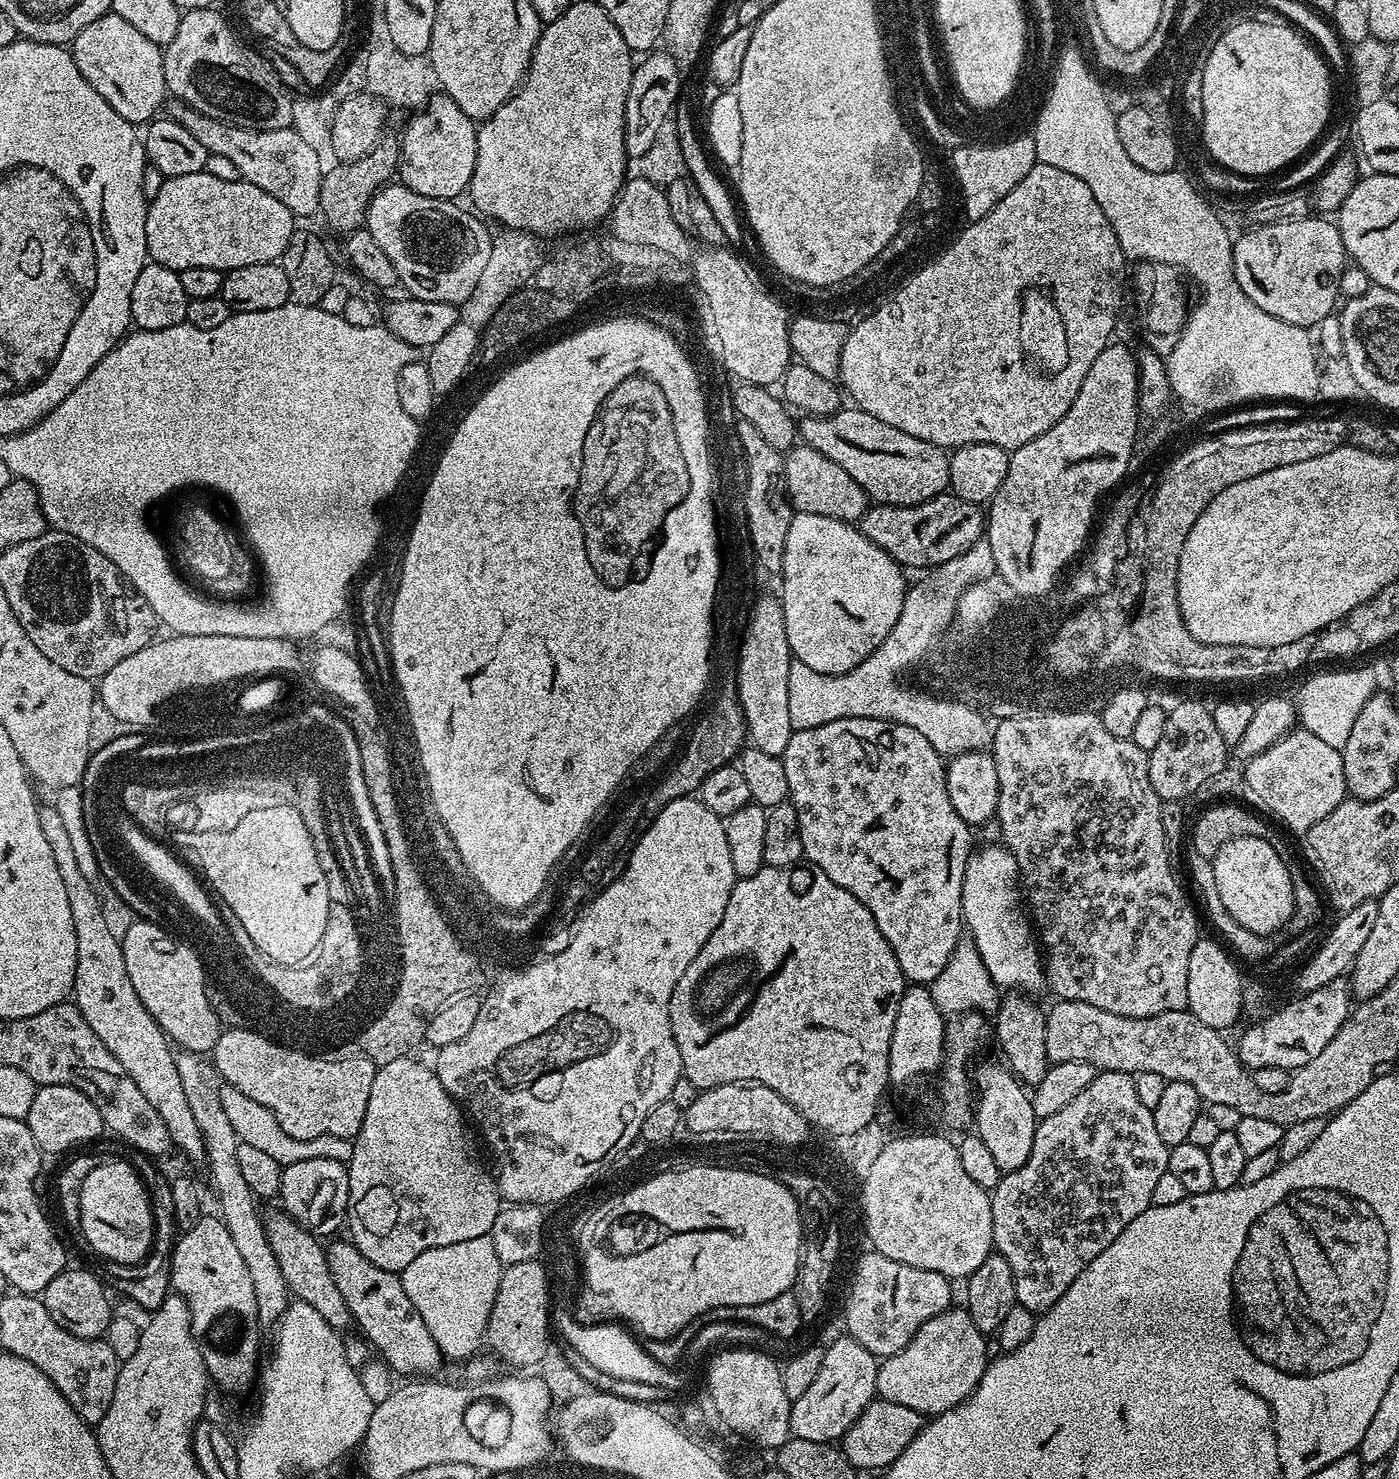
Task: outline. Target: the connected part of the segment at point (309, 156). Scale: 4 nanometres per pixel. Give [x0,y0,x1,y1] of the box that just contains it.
[166,98,325,217]

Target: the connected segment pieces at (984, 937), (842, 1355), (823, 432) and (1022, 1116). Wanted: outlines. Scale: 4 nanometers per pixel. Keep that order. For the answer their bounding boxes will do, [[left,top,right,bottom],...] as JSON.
[[962,846,1046,994],[788,1334,878,1444],[798,406,950,506],[974,1064,1038,1174]]

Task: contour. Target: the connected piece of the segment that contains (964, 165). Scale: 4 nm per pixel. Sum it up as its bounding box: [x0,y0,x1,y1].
[954,134,1038,221]

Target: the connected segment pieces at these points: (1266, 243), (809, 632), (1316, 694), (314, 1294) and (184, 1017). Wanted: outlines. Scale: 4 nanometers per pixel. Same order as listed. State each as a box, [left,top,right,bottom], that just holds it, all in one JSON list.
[[1232,214,1346,329],[784,512,905,674],[1298,668,1377,750],[263,1210,355,1332],[120,918,222,1053]]

